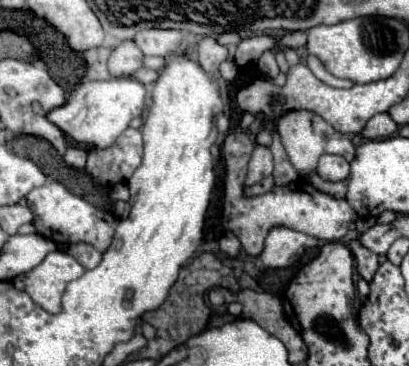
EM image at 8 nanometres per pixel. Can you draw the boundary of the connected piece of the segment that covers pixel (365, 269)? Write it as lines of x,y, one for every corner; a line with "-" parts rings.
358,239
352,240
349,243
349,248
353,250
353,254
355,254
359,274
361,274
367,282
371,282
371,278
373,278
377,266
379,266
379,256
377,256
377,254
372,254
369,250
364,250
366,251
364,254
360,253
360,250
364,247
360,244

